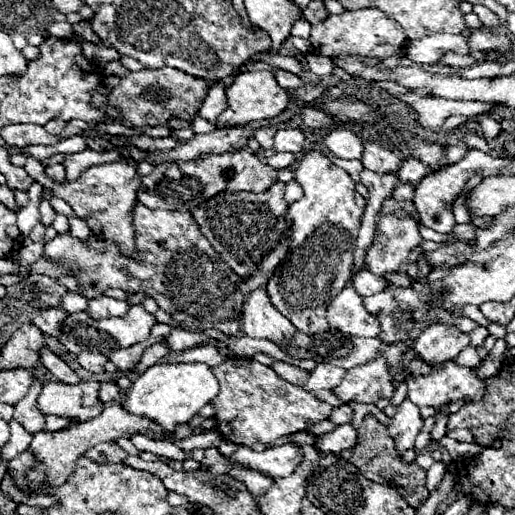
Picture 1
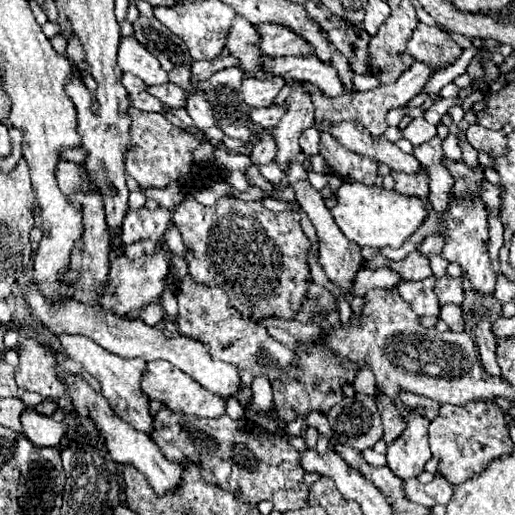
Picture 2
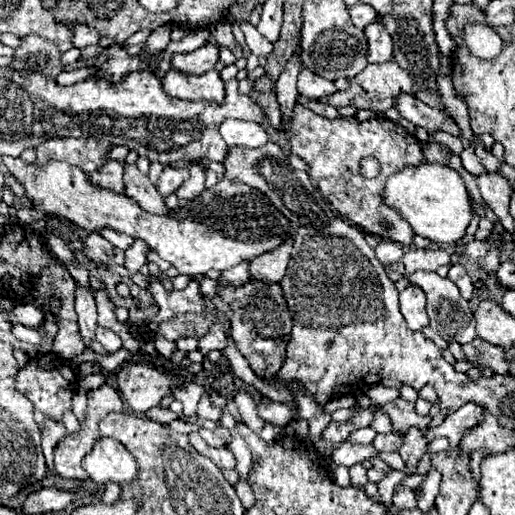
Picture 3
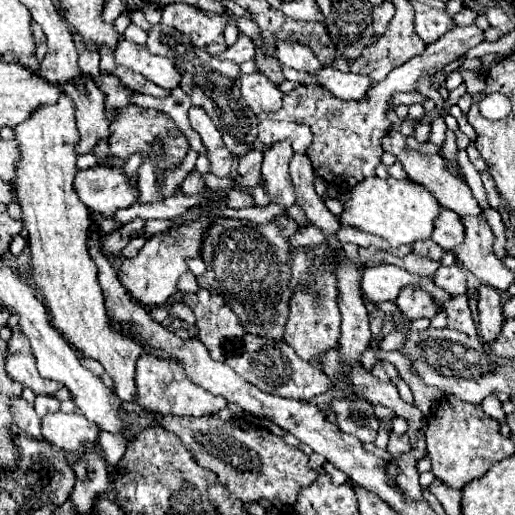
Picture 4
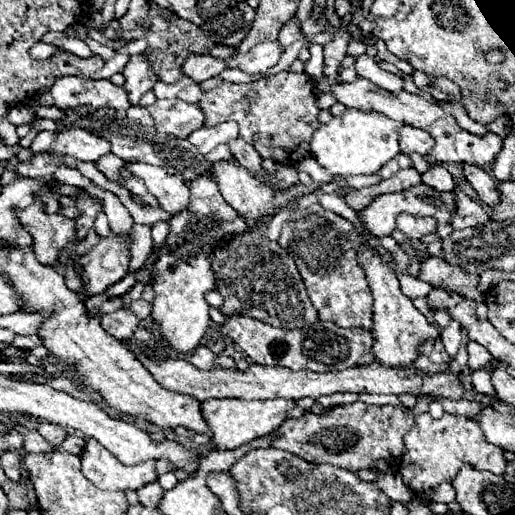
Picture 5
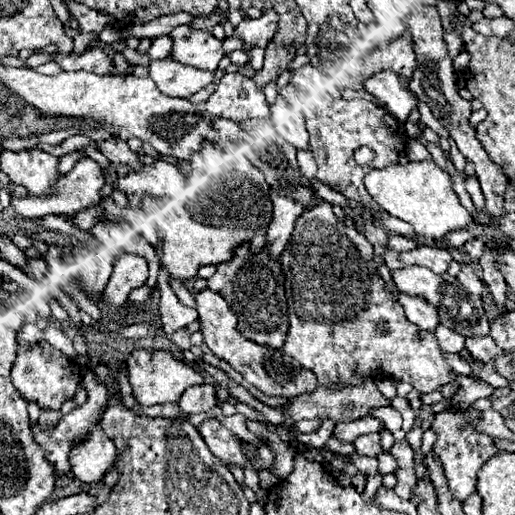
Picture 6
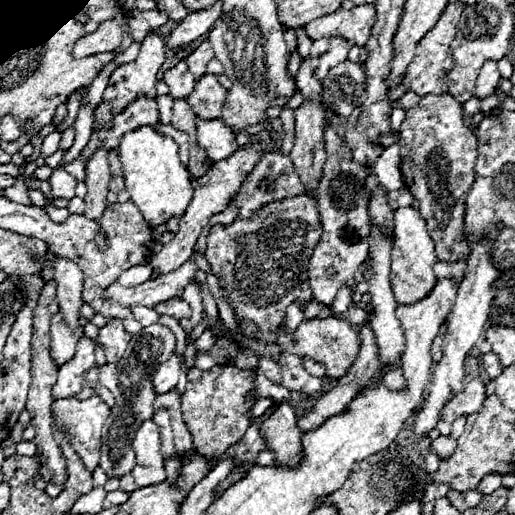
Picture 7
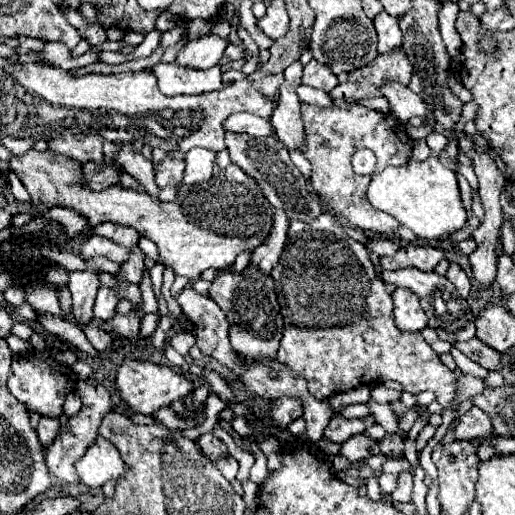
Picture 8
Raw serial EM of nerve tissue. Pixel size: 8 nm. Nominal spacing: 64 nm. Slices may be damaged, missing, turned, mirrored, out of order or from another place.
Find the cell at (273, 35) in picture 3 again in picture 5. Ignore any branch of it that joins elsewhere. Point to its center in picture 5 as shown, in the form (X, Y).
(141, 78)

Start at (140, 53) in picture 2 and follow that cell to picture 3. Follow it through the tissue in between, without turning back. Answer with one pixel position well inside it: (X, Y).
(210, 87)

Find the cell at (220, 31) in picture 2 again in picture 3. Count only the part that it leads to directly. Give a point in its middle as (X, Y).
(202, 61)

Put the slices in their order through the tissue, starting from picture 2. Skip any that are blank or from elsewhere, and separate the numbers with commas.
2, 7, 4, 5, 1, 6, 8, 3

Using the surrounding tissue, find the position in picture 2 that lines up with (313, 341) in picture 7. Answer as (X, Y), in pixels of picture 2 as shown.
(157, 259)

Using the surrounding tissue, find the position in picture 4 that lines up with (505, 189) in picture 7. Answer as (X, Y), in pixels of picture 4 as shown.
(189, 505)

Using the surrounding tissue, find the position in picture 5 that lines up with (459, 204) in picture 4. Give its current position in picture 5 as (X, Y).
(405, 110)

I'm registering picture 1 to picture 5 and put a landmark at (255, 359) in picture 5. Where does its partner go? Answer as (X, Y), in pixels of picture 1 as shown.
(247, 156)

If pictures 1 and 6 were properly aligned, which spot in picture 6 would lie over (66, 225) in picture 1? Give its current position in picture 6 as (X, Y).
(399, 392)

